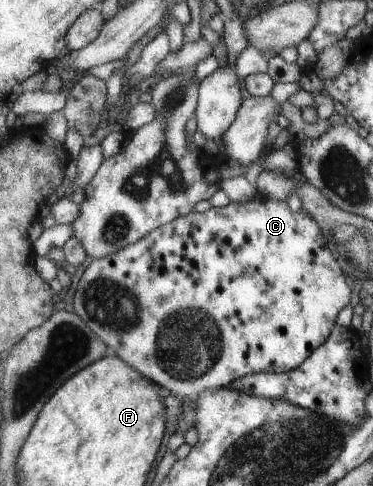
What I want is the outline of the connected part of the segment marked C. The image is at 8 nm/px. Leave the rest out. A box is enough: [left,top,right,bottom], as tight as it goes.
[73,198,350,401]

